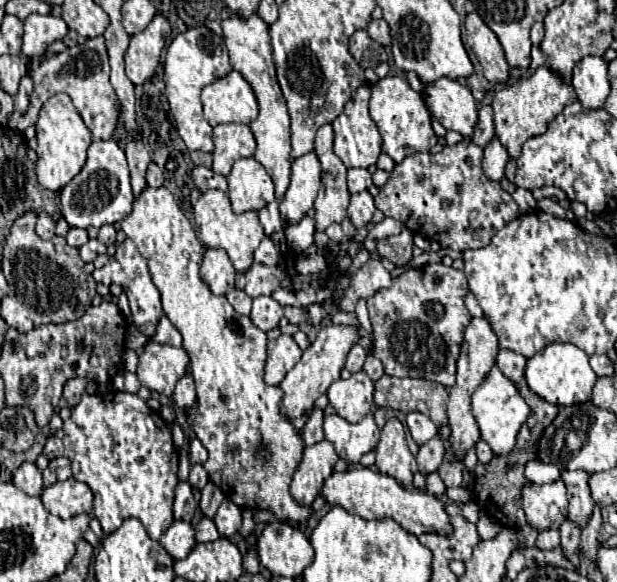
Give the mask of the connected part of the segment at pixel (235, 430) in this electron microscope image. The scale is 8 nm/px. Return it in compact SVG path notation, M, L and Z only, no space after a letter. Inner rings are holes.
M164 185L158 189L146 187L140 197L134 199L132 213L122 221L122 231L148 259L152 281L162 295L162 309L170 323L184 337L184 351L190 357L190 369L196 381L194 433L208 449L208 461L204 463L204 469L208 471L210 481L216 483L222 493L242 509L268 509L280 521L304 525L312 511L310 507L298 505L290 495L290 481L302 461L304 441L292 423L280 413L280 401L284 395L282 389L270 387L262 379L266 363L266 333L256 329L250 317L238 315L226 297L212 295L208 285L200 279L198 271L204 247L198 241L192 223L180 211L174 195Z

